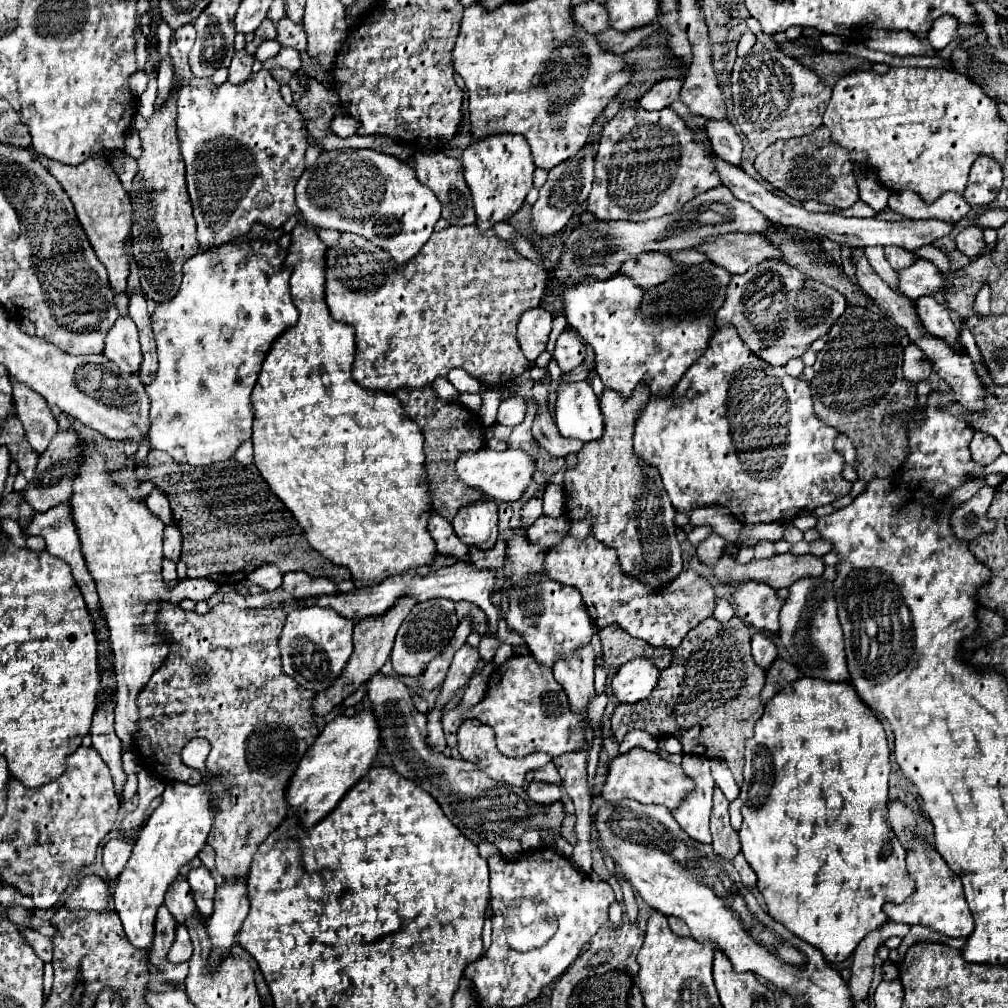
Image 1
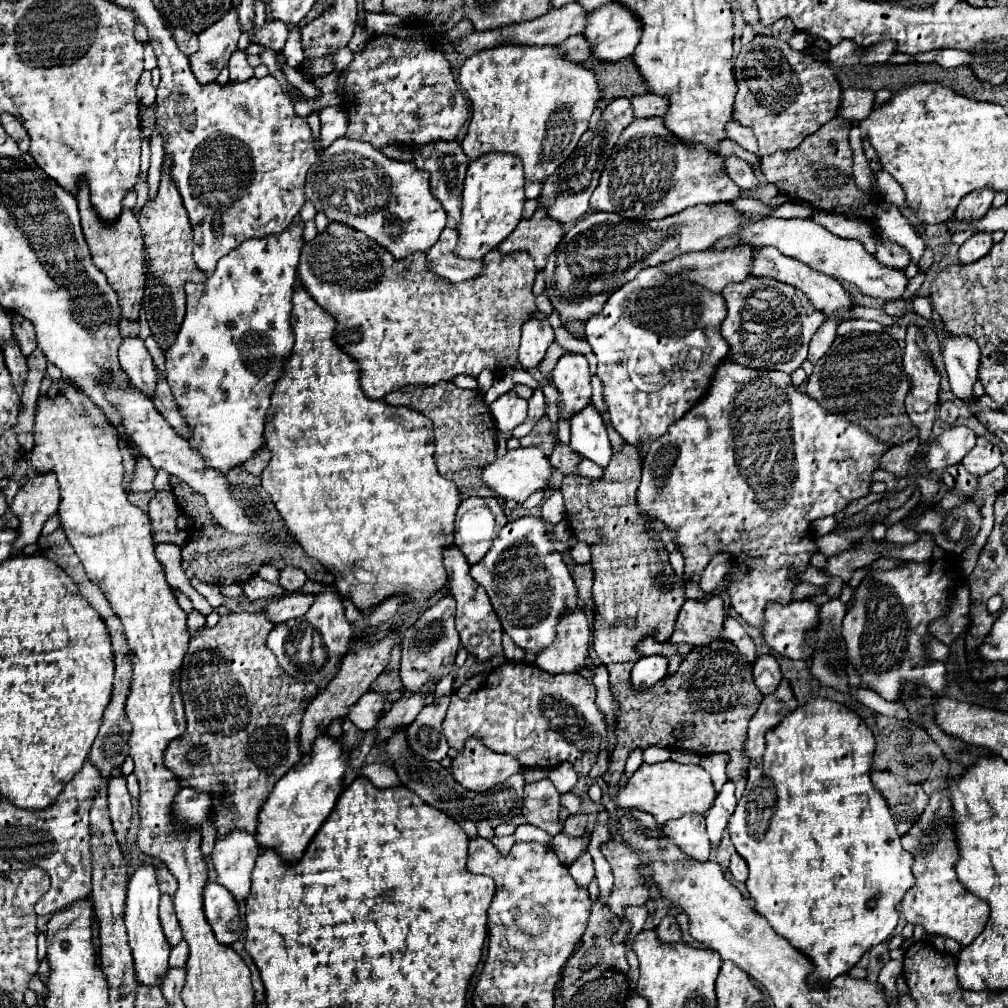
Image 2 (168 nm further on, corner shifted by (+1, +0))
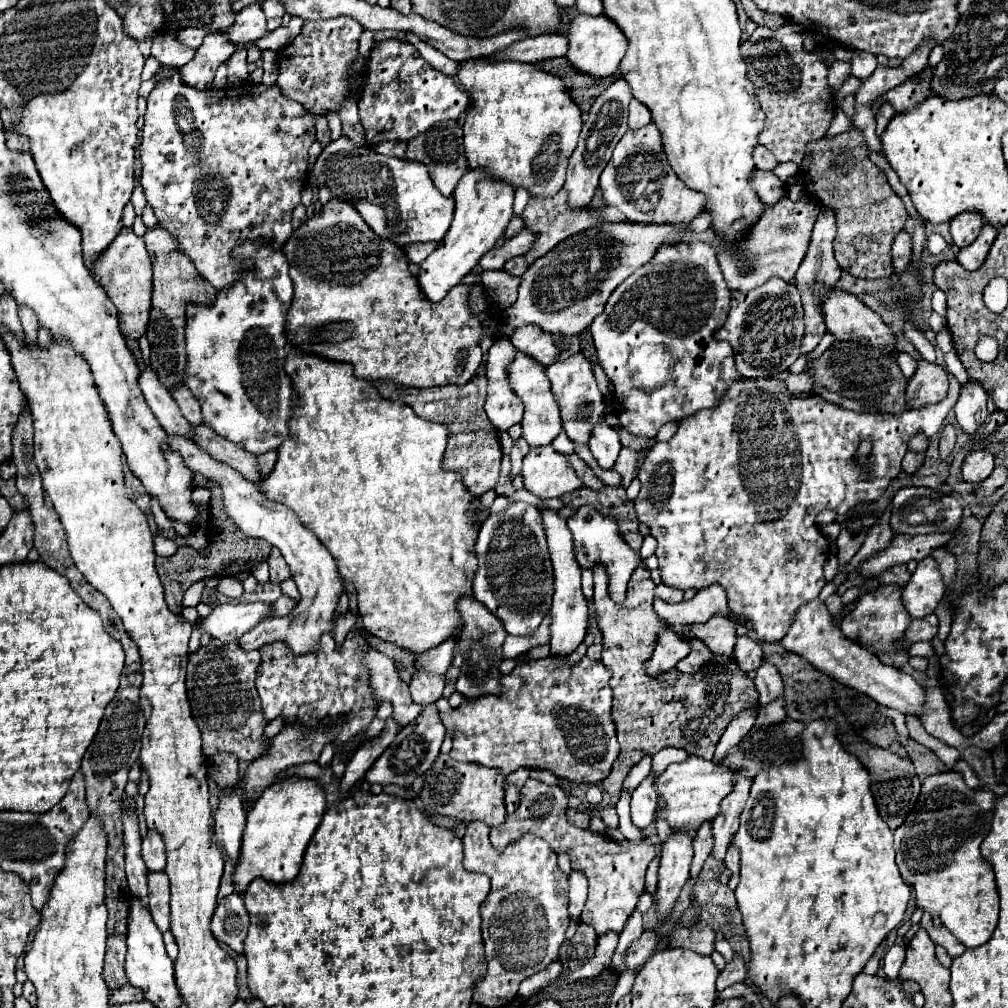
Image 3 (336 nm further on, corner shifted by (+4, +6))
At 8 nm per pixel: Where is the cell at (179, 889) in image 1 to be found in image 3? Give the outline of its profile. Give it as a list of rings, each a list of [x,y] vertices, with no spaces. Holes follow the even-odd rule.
[[[147,832],[143,838],[143,850],[141,856],[151,872],[161,872],[165,870],[165,844],[159,832]]]

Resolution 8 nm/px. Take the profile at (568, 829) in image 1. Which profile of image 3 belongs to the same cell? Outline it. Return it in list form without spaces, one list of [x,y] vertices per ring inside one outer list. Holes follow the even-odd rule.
[[[569,808],[569,810],[567,810],[567,818],[569,818],[571,824],[575,824],[575,826],[579,826],[579,828],[589,828],[589,820],[591,820],[591,816],[585,814],[585,812],[581,812],[581,810]]]

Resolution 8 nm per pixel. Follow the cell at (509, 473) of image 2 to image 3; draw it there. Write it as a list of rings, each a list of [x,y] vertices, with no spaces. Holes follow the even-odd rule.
[[[551,446],[533,448],[523,460],[525,488],[539,498],[561,498],[583,488],[569,458]]]

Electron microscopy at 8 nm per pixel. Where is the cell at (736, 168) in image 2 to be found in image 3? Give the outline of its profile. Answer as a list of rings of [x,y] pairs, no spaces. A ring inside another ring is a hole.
[[[755,170],[753,178],[751,178],[751,184],[757,190],[757,194],[761,196],[761,202],[767,204],[767,206],[773,206],[781,198],[787,196],[787,184],[781,182],[773,172]]]

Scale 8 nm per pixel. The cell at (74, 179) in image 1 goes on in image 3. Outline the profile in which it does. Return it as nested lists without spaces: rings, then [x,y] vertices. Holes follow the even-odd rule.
[[[123,228],[113,244],[93,264],[93,278],[107,290],[119,312],[119,324],[125,338],[139,340],[149,324],[151,292],[153,292],[153,270],[151,258],[145,250],[145,242],[129,228]]]

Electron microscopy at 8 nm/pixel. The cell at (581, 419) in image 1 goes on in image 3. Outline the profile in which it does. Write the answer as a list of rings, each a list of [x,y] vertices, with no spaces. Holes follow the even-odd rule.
[[[597,424],[597,428],[593,428],[593,436],[589,438],[589,448],[595,460],[599,462],[599,466],[603,470],[611,470],[621,450],[619,434],[607,424]]]

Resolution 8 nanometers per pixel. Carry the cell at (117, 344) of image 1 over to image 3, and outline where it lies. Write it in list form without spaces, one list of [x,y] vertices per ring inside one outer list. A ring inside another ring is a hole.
[[[145,368],[141,372],[139,384],[141,384],[141,390],[145,394],[145,400],[147,400],[149,408],[153,410],[155,418],[159,420],[159,424],[169,434],[175,434],[175,436],[183,436],[187,440],[193,440],[193,428],[183,418],[177,402],[171,398],[169,392],[165,392],[165,388],[161,388],[161,382],[157,380],[157,376],[153,376],[153,372],[149,372],[149,368]]]

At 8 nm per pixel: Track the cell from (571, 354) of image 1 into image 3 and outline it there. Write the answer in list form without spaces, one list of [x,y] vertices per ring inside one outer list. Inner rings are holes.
[[[577,354],[577,356],[563,360],[563,362],[551,364],[547,368],[547,376],[553,384],[553,394],[555,394],[559,408],[561,408],[561,422],[563,422],[565,434],[575,444],[587,444],[587,440],[593,432],[593,426],[597,422],[601,422],[603,414],[605,414],[605,408],[603,408],[605,398],[597,388],[597,382],[595,382],[595,376],[591,370],[591,362],[583,354]]]

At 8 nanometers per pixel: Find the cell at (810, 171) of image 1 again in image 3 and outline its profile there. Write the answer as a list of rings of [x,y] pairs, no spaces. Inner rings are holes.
[[[853,128],[831,140],[821,138],[815,144],[809,144],[807,150],[813,152],[813,162],[809,166],[809,172],[803,174],[803,184],[805,188],[809,188],[809,196],[817,196],[817,200],[821,200],[823,204],[833,204],[833,208],[837,208],[835,258],[841,270],[853,274],[855,278],[889,278],[893,274],[891,244],[895,236],[903,230],[903,224],[907,220],[907,210],[905,210],[903,200],[889,186],[883,170],[871,162],[863,132]]]

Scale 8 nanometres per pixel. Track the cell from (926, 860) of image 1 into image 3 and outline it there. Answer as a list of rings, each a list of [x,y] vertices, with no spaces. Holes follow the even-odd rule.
[[[939,772],[923,780],[915,810],[895,830],[895,862],[903,880],[911,884],[917,906],[937,916],[967,948],[985,944],[999,920],[995,874],[979,852],[991,828],[993,804],[993,792],[971,790],[959,772]]]

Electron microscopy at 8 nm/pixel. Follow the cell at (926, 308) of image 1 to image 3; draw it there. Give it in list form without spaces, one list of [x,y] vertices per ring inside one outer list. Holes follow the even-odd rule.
[[[969,382],[963,386],[961,396],[955,404],[957,424],[965,434],[975,434],[987,422],[987,394],[977,382]]]

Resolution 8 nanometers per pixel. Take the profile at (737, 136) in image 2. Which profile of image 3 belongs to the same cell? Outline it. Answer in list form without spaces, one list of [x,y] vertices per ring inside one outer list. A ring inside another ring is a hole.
[[[761,146],[755,148],[753,158],[755,158],[755,166],[757,166],[759,170],[773,170],[773,168],[779,164],[777,158],[775,158],[767,148],[761,148]]]

